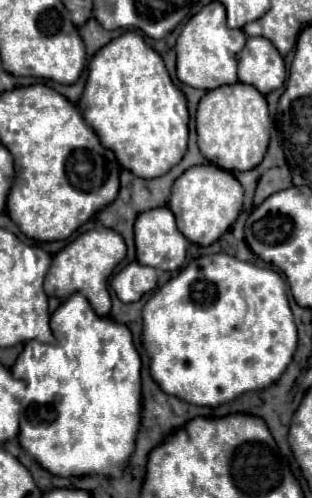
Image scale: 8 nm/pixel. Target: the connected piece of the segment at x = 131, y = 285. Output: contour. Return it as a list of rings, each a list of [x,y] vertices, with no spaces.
[[[131,262],[119,274],[113,276],[111,288],[115,290],[121,302],[137,302],[143,294],[151,292],[157,286],[157,272],[139,262]]]

